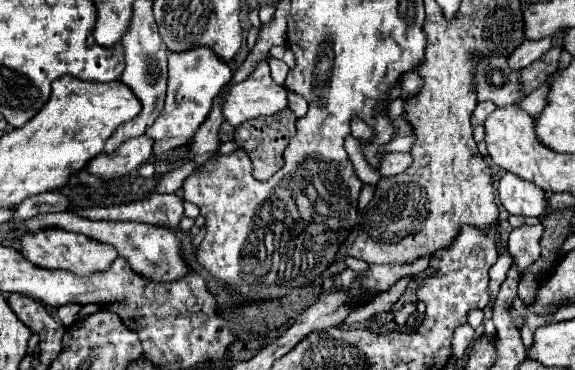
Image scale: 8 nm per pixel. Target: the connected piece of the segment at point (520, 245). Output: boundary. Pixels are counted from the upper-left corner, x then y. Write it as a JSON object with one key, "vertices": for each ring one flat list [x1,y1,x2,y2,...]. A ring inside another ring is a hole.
{"vertices":[[519,226,513,228,507,240,507,248,515,260,515,264,519,266,519,270,523,272,523,268,529,268,529,264,533,264,539,258,539,240,543,234,543,226]]}

